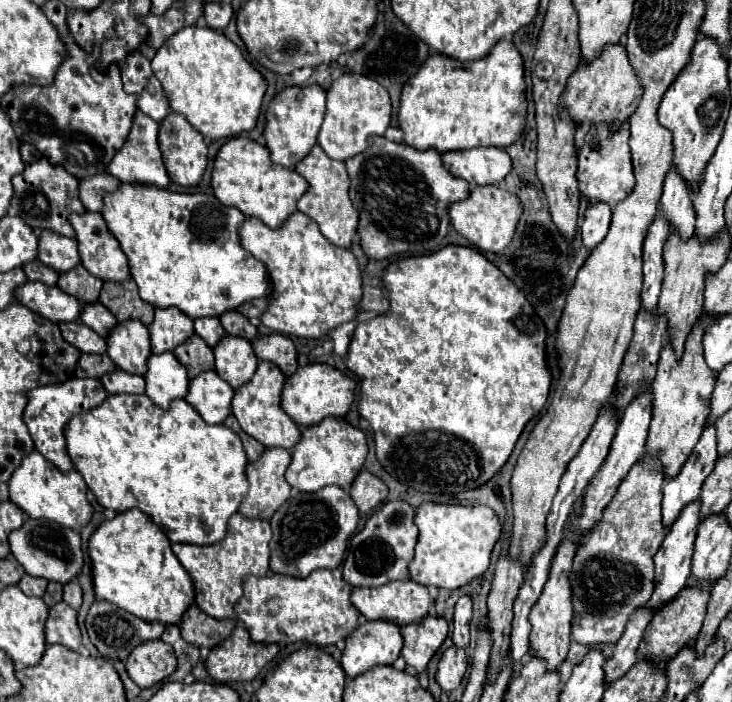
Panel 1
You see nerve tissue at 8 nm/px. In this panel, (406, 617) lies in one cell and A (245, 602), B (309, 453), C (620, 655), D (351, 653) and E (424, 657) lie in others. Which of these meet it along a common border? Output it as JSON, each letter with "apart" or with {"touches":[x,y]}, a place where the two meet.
{"A":{"touches":[353,604]},"B":"apart","C":"apart","D":{"touches":[385,620]},"E":{"touches":[417,622]}}

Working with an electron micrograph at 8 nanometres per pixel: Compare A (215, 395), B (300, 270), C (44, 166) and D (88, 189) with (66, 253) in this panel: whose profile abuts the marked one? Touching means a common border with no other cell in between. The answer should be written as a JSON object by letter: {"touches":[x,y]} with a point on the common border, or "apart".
{"A":"apart","B":"apart","C":{"touches":[57,233]},"D":"apart"}

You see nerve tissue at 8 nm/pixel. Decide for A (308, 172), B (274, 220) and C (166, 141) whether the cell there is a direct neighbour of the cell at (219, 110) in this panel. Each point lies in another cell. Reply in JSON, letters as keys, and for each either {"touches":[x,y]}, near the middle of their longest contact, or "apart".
{"A":"apart","B":{"touches":[233,136]},"C":{"touches":[191,125]}}

